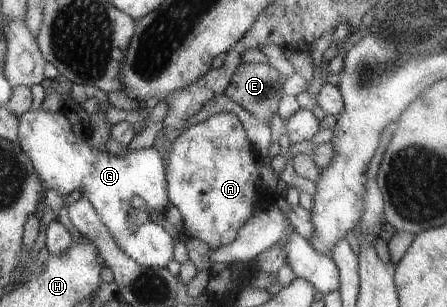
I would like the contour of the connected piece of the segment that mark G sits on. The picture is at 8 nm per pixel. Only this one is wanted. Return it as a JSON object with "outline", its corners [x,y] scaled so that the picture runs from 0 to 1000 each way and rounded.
{"outline":[[[94,352],[67,355],[45,378],[40,466],[69,515],[98,606],[105,619],[121,616],[143,648],[154,648],[157,632],[174,619],[215,681],[268,818],[320,870],[371,876],[391,818],[385,769],[345,723],[327,720],[309,733],[291,717],[291,648],[302,632],[322,645],[331,678],[358,694],[358,707],[383,671],[362,498],[345,479],[300,482],[291,466],[268,498],[242,492],[235,472],[206,482],[188,450],[166,436],[143,358],[107,365]]]}

